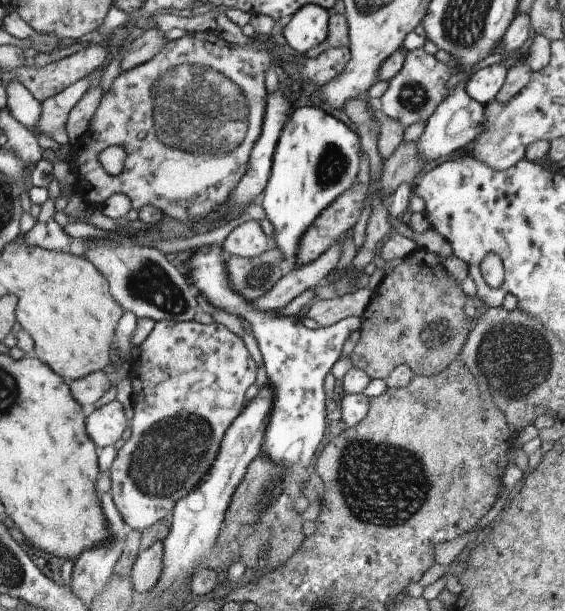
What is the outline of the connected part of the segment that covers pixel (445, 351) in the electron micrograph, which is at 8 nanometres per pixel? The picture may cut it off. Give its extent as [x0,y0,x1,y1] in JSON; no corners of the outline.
[351,247,482,380]

